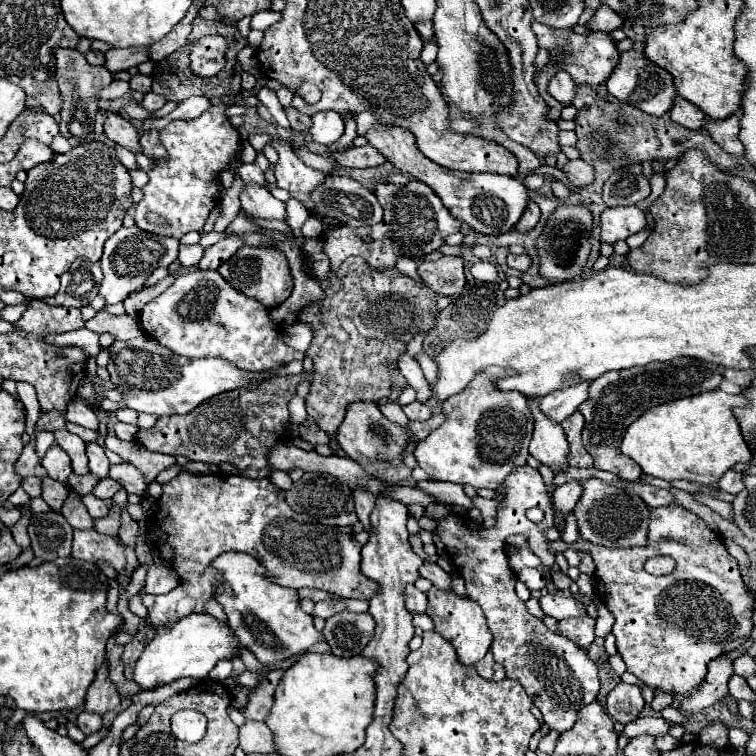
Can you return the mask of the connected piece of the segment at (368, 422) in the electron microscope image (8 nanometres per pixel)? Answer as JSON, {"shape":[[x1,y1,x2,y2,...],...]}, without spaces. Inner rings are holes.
{"shape":[[362,401,362,403,350,403,350,407,346,407,346,417,344,423,338,427,338,435,336,441,338,445,348,453,350,459,358,461,358,463,374,463,374,461,384,461,384,463,392,463,394,467,402,467,402,449,406,445,408,439,416,439,422,441,430,435,430,431,438,429,442,423,446,421,446,415,442,413,434,413,428,421,414,421,408,425,408,431,402,429,400,425,388,421,378,405,372,401]]}

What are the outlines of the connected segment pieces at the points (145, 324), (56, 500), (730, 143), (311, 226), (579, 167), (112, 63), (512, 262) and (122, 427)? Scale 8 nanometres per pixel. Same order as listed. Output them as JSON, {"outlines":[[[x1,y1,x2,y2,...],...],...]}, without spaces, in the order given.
{"outlines":[[[190,269,140,313,142,329,164,347,184,357,222,357,246,371,270,371,282,363,304,359,304,353,288,347,282,331,268,317,258,301,232,289,218,271]],[[50,477,42,479,42,497,50,505,50,509,60,511,62,503,64,503,64,499,68,499,68,495,70,495,70,487,66,483,58,483]],[[734,113,732,117,728,117,724,121,708,119,708,123,706,123,706,131,710,133,710,137,730,155,744,155,744,145,738,139,740,119,742,119,742,115]],[[308,217,304,227,302,227,304,237,320,237,322,235,322,219,318,217]],[[582,159,568,161,562,171,564,171,564,175,566,175,576,187,586,187,586,185,590,185,592,179,594,179,594,169,592,169,586,161,582,161]],[[128,47,128,49,110,49,106,51,106,69,126,71,148,61,148,47]],[[508,253,508,257,506,257,506,265,512,267,512,269,518,269,518,271,526,271,530,267,530,263,532,263,532,259,528,255,512,255,512,253]],[[117,422,113,425,113,430,119,439,132,441,138,432,138,427,124,422]]]}

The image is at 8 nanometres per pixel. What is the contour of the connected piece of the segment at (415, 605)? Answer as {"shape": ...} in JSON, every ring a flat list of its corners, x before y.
{"shape":[[406,585,406,609,416,615,416,613,426,613,426,593,418,591,414,585]]}

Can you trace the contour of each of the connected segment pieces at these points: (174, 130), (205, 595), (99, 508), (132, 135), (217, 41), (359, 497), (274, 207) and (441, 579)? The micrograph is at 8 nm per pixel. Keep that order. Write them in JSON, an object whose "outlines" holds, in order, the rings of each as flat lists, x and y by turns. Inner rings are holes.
{"outlines":[[[212,105,196,119,170,121,160,131,160,141,166,147,170,159,158,161,148,173,150,181,144,185,144,197,136,205,134,221,148,233,180,239,188,231,202,231,202,225,220,195,220,171,238,159,240,135,226,117,226,105],[146,213,158,213,166,227,150,223]],[[178,473,170,483,162,485,162,501,160,513,152,519,152,529,164,537,164,543,174,547,172,569,180,575,180,585,166,595,147,594,142,601,148,609,148,619,154,627,162,627,170,619,182,619,190,613,202,613,204,603,212,597,212,591,218,583,218,571,210,567,210,561,216,559,222,551,242,551,256,557,274,577,276,583,294,589,322,589,328,593,336,593,340,597,352,599,370,599,378,585,366,579,360,571,360,543,354,535,346,535,336,531,334,527,324,527,320,523,306,521,306,517,298,515,288,507,288,503,280,497,280,489,268,479,248,479,240,475,188,475]],[[88,493,88,495,84,495,82,497,82,503,86,505,86,509,88,509,88,513,94,517,94,519,98,519,98,517,106,517,108,515,108,509,106,509,106,505,104,505,104,501,100,501,100,499,96,499,92,493]],[[108,113,106,121,104,121,104,133,106,133,108,139,112,139,114,143,118,143,120,147,124,147,124,149,128,149,132,153,142,153,142,147,138,143,138,139,140,139,138,131,122,115]],[[202,37,192,45,190,67,199,76,214,76,226,65,224,53,226,53,226,39,224,37]],[[358,489,352,493,354,495,354,503,356,503,356,515,360,519,360,523,364,525,366,531,370,531,370,511,374,509,374,495,370,495,370,491,366,489]],[[244,187,240,193,240,203,246,213,260,219,286,219,286,207,282,201,274,199,266,187]],[[422,563,420,567,420,577,426,577,434,587,448,591,450,589,450,577,446,571,442,571,436,563]]]}

